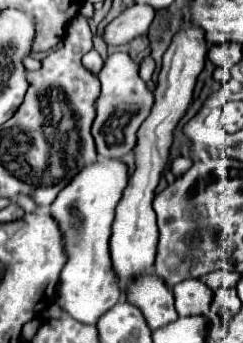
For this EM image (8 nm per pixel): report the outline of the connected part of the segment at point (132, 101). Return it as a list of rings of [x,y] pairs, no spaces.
[[[128,52],[110,54],[98,78],[100,78],[102,90],[94,104],[96,118],[92,124],[92,136],[96,142],[96,150],[104,158],[122,158],[136,146],[138,130],[152,110],[154,92],[150,92],[146,82],[140,78],[140,66]]]

